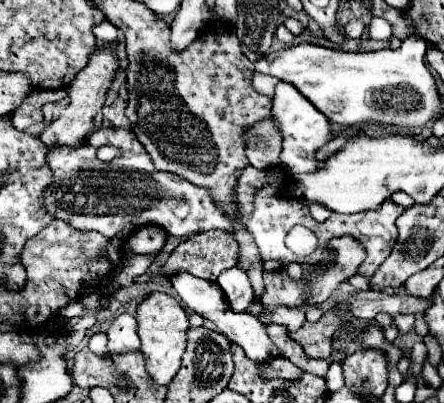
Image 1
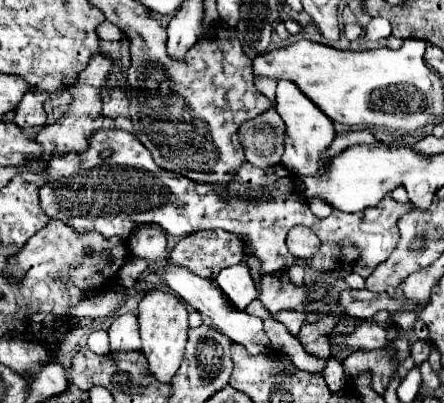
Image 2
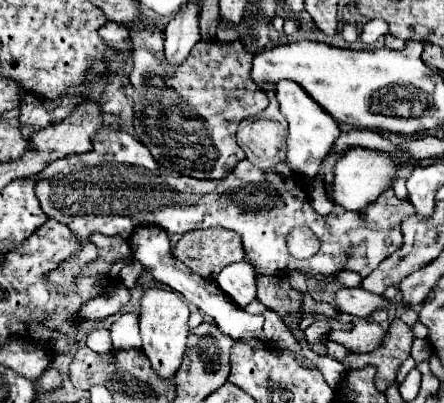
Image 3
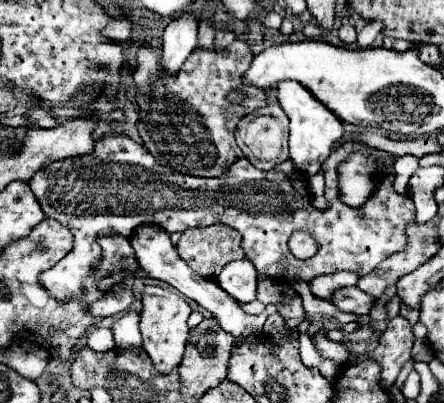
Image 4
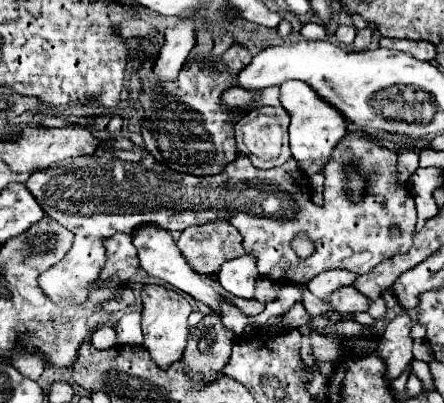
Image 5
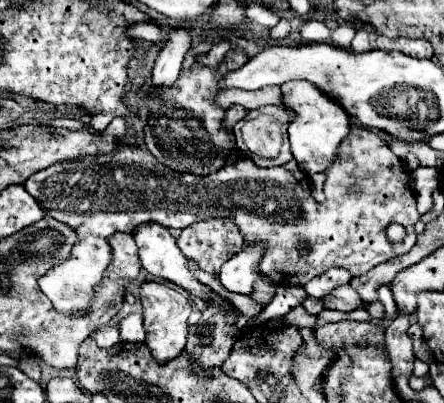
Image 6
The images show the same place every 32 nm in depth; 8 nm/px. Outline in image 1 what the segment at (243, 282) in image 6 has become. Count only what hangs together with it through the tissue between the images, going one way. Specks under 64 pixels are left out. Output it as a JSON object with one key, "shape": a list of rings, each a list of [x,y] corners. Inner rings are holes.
{"shape":[[[240,266],[224,270],[216,282],[222,288],[222,292],[226,294],[226,300],[234,312],[244,312],[248,308],[248,304],[254,300],[254,290],[252,290],[250,278],[248,278],[246,270]]]}

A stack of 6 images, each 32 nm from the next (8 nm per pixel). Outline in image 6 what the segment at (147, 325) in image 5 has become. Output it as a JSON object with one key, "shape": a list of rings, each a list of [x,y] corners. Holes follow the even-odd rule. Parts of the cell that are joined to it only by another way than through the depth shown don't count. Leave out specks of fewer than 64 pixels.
{"shape":[[[144,282],[140,286],[140,302],[144,308],[144,328],[146,328],[146,344],[152,350],[152,356],[158,362],[168,362],[176,358],[186,346],[188,334],[188,316],[192,306],[184,294],[178,294],[174,288],[168,288],[160,282]]]}

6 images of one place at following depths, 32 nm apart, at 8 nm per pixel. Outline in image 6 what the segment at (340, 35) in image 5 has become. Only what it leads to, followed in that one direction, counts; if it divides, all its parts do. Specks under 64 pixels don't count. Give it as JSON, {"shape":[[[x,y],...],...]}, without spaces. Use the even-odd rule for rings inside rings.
{"shape":[[[338,26],[334,32],[332,32],[332,40],[338,44],[338,46],[350,46],[352,38],[354,38],[354,28],[352,26]]]}

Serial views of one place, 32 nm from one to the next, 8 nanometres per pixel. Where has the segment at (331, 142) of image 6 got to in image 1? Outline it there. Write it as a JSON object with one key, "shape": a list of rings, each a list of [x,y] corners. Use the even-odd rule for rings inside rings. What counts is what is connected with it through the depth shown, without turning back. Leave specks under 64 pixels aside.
{"shape":[[[278,82],[276,86],[274,100],[272,100],[272,116],[276,118],[282,134],[282,154],[280,154],[282,166],[290,174],[316,172],[318,170],[316,152],[332,140],[330,120],[318,108],[314,108],[314,104],[308,98],[304,98],[296,86],[288,82]]]}

